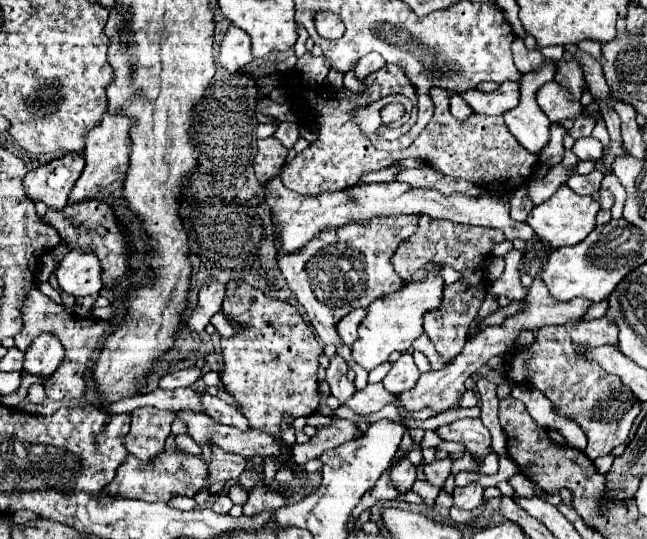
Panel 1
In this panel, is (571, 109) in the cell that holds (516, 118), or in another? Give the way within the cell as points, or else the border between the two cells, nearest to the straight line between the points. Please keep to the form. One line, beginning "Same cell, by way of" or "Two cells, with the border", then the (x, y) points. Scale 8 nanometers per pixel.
Two cells, with the border (552, 124), (539, 107), (536, 100), (536, 92), (545, 83), (554, 80)

